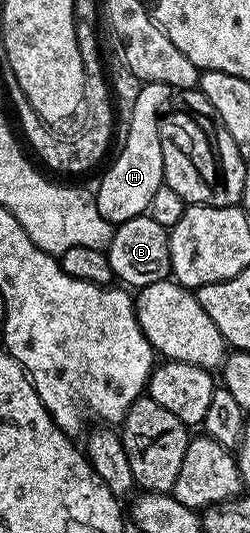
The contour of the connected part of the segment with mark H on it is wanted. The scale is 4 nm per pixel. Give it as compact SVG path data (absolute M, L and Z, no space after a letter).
M144 82L141 90L133 97L133 106L129 109L129 126L125 129L125 142L113 162L108 162L109 170L101 177L95 188L95 200L99 207L99 215L107 219L113 226L127 223L127 219L144 217L149 212L151 198L159 187L164 185L163 147L159 127L163 110L170 104L174 94L167 83Z

